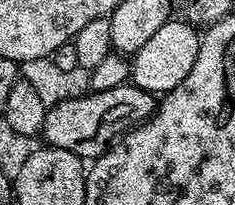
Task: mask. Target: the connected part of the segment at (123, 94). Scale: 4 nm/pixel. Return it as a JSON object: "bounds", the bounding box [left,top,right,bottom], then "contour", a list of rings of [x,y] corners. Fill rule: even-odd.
{"bounds":[42,84,157,160],"contour":[[[131,84],[110,88],[106,92],[92,90],[85,98],[64,98],[48,106],[42,138],[45,138],[43,141],[47,145],[74,152],[81,160],[95,160],[102,157],[128,131],[150,118],[157,105],[157,95],[148,94]]]}

